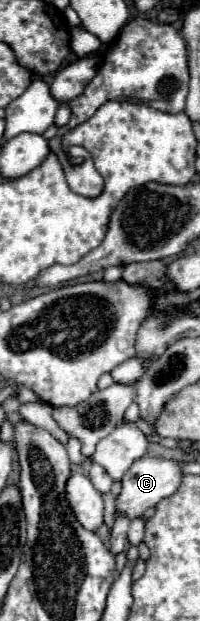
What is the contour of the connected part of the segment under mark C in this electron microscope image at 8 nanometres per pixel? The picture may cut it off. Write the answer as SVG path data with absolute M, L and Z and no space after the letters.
M150 458L138 460L132 464L132 468L122 478L122 492L116 498L116 514L126 514L130 518L140 516L146 508L156 506L160 500L172 496L180 482L182 482L182 462L180 460L166 460L166 458Z

